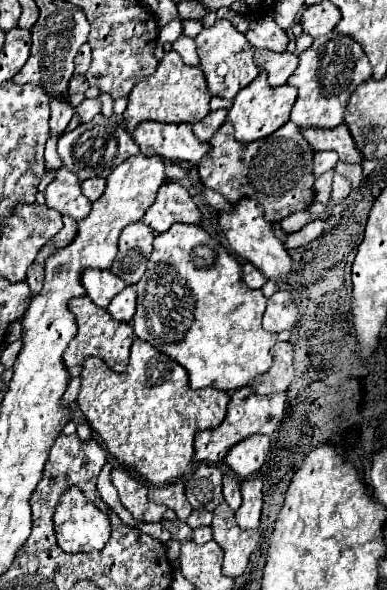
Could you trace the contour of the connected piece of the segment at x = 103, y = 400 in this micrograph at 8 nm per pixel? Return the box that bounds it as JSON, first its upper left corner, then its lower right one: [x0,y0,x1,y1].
[77,340,229,486]

